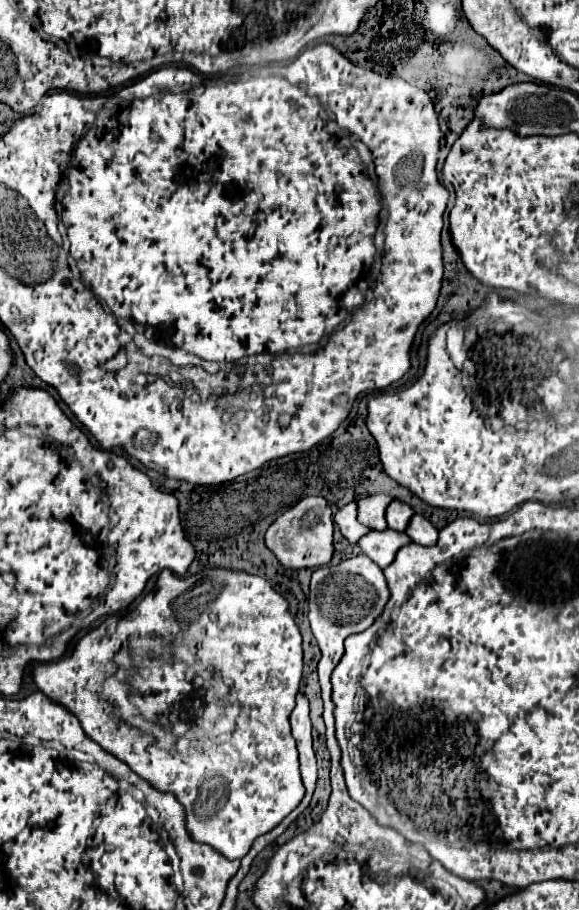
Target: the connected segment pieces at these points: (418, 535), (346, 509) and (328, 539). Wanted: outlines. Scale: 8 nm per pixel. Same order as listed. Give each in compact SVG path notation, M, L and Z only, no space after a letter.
M412 515L408 527L406 527L408 537L418 543L418 545L434 545L438 541L438 529L422 515Z
M348 503L344 505L336 515L334 515L334 523L340 527L342 535L350 541L350 543L356 543L362 535L366 535L370 529L360 525L356 521L356 503Z
M304 497L300 503L282 513L266 531L266 545L288 569L320 567L332 557L332 511L324 497Z

